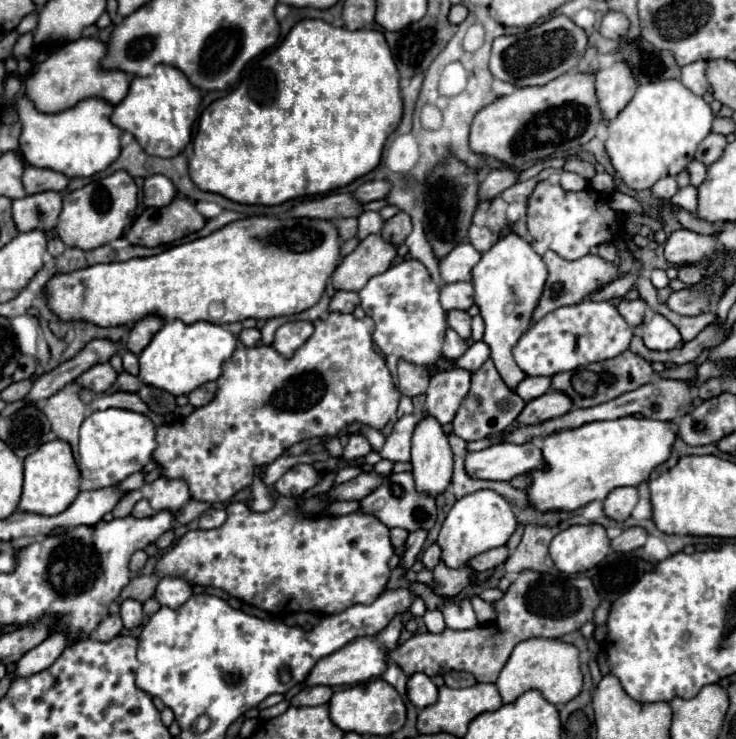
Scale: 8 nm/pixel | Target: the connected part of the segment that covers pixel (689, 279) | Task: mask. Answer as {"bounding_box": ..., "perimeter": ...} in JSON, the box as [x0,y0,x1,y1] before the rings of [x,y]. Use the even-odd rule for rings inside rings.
{"bounding_box":[679,266,703,286],"perimeter":[[[681,266],[681,268],[679,268],[679,280],[685,282],[687,286],[697,284],[701,278],[703,278],[703,274],[699,272],[697,266]]]}

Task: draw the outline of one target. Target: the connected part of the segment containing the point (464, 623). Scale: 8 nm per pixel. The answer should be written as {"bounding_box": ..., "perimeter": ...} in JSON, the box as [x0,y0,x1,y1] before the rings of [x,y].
{"bounding_box":[441,600,479,630],"perimeter":[[[463,600],[461,606],[459,604],[445,604],[441,608],[441,612],[445,616],[447,628],[451,628],[451,630],[471,630],[471,628],[479,626],[477,614],[475,614],[469,600]]]}

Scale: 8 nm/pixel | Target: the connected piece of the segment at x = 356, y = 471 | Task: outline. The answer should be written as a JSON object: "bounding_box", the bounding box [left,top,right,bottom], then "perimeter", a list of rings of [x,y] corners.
{"bounding_box":[333,466,362,486],"perimeter":[[[360,466],[343,468],[336,474],[333,486],[335,486],[335,484],[342,484],[343,482],[348,482],[349,480],[352,480],[361,473],[362,470]]]}

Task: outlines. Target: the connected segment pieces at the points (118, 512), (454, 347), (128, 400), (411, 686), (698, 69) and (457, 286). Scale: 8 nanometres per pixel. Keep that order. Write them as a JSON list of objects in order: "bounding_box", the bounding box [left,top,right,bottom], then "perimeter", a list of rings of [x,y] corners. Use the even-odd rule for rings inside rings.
[{"bounding_box":[113,490,143,518],"perimeter":[[[141,490],[127,492],[127,494],[119,500],[119,504],[113,508],[113,516],[115,516],[115,518],[125,518],[125,516],[129,516],[131,510],[133,510],[133,506],[135,506],[141,498],[143,498]]]},{"bounding_box":[443,328,469,360],"perimeter":[[[447,328],[445,344],[443,344],[443,356],[447,360],[457,360],[467,352],[467,348],[469,348],[467,342],[457,332],[451,332],[451,328]]]},{"bounding_box":[91,392,147,412],"perimeter":[[[115,392],[115,394],[101,394],[91,404],[91,410],[107,410],[107,408],[123,408],[133,412],[147,412],[145,402],[137,394],[129,392]]]},{"bounding_box":[407,674,437,710],"perimeter":[[[415,674],[407,682],[407,694],[409,700],[421,710],[425,706],[431,706],[437,702],[437,686],[427,674]]]},{"bounding_box":[681,62,709,96],"perimeter":[[[693,62],[683,66],[683,78],[681,78],[683,86],[687,90],[691,90],[697,96],[703,96],[709,88],[707,78],[705,78],[705,62]]]},{"bounding_box":[441,282,473,310],"perimeter":[[[453,282],[441,290],[441,306],[449,310],[467,310],[473,306],[473,286],[471,282]]]}]

